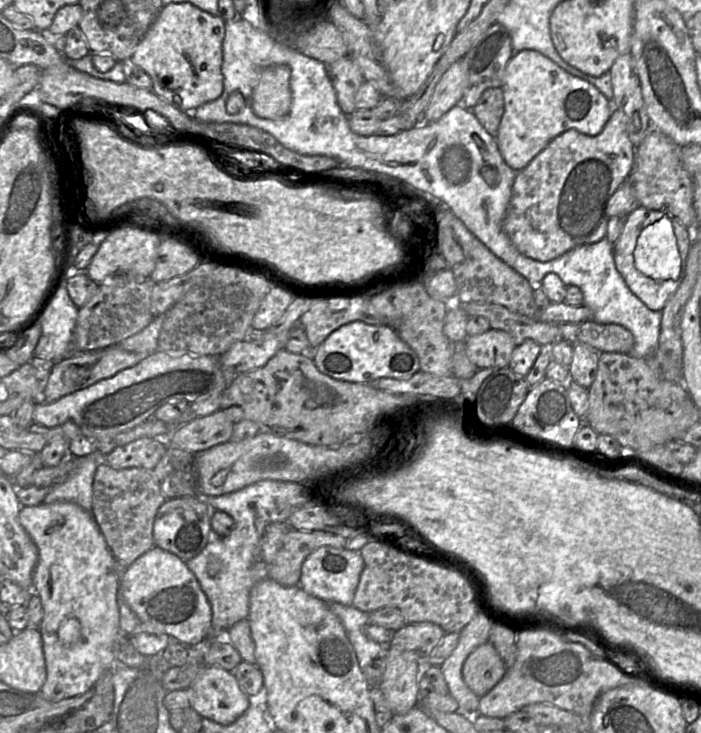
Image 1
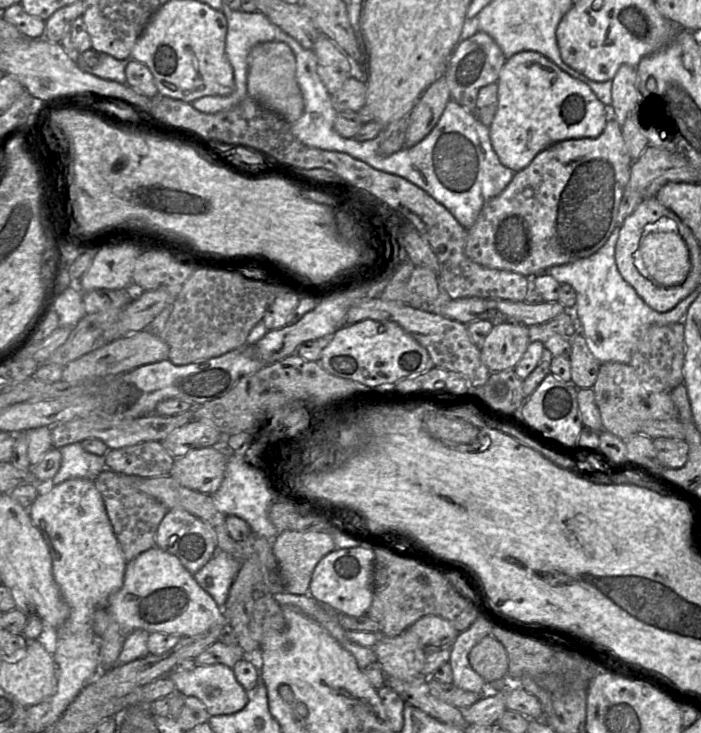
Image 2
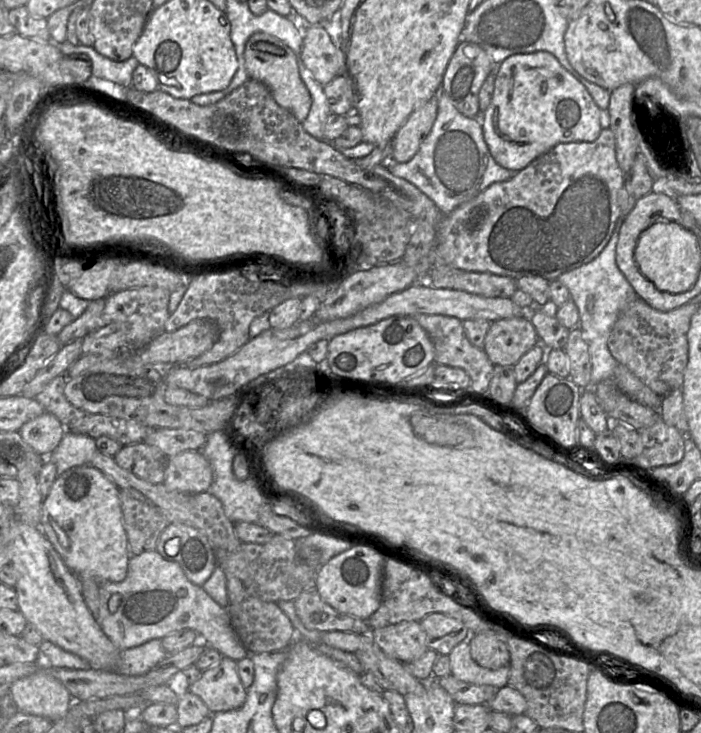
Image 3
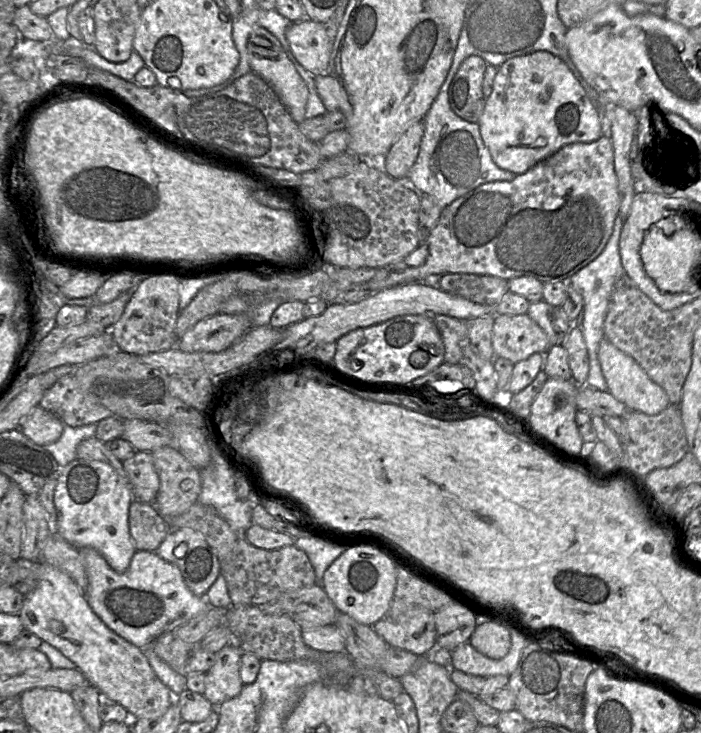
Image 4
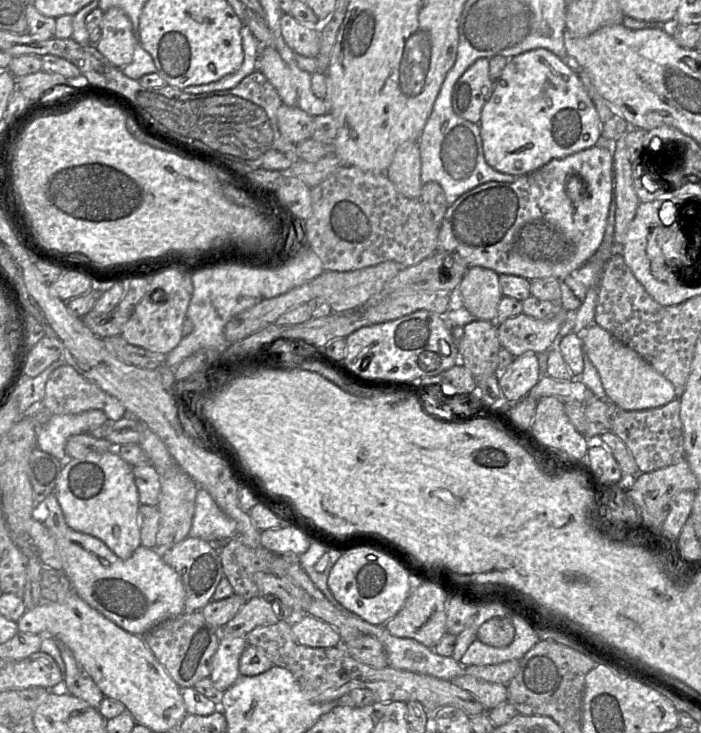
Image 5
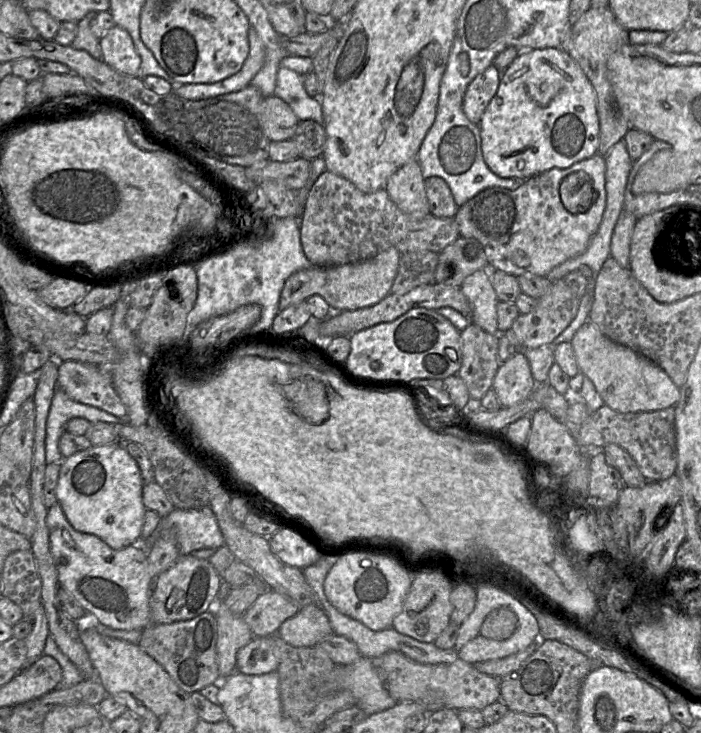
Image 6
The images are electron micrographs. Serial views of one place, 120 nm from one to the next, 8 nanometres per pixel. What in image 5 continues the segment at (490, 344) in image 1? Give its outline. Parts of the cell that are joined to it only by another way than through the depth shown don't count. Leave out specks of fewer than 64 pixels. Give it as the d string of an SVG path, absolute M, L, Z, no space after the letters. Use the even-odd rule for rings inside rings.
M558 304L557 313L549 319L537 320L521 313L497 326L501 348L515 358L526 352L536 354L548 351L565 321L568 311Z

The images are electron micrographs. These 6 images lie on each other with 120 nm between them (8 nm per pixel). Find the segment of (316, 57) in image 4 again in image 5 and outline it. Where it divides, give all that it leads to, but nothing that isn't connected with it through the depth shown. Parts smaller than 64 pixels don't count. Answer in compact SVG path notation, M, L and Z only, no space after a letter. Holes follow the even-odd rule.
M283 13L281 31L285 42L296 54L317 57L320 49L319 28L303 25L291 14Z

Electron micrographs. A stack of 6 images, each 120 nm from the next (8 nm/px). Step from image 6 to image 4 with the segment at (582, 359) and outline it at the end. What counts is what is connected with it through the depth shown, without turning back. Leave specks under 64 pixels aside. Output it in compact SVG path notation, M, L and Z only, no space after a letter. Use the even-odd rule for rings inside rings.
M606 338L602 339L598 349L598 359L608 390L618 401L625 404L628 411L657 415L665 410L670 401L662 387L653 382L641 366L629 355L615 347Z

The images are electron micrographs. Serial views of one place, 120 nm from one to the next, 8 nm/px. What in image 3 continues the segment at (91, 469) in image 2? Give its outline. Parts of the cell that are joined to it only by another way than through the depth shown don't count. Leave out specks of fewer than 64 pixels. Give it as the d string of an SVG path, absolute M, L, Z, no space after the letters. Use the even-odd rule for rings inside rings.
M66 431L55 450L47 457L57 468L57 476L65 471L85 464L90 464L98 451L95 439L88 435Z

